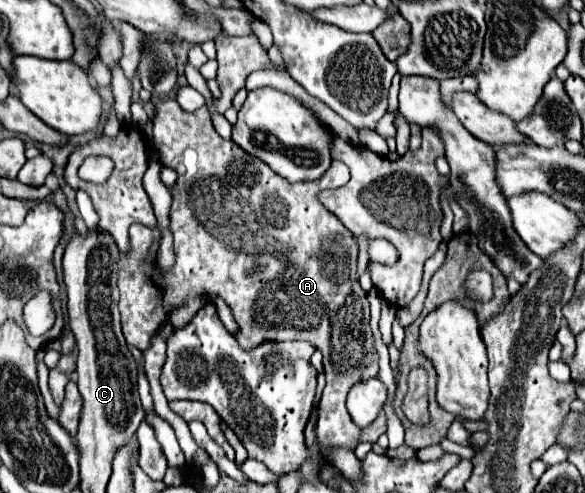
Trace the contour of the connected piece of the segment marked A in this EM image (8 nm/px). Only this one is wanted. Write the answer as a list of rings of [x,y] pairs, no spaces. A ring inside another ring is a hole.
[[[157,97],[153,101],[153,135],[151,141],[161,155],[161,163],[177,171],[177,185],[171,205],[171,231],[175,241],[175,267],[171,273],[161,273],[155,265],[145,265],[145,257],[151,241],[159,239],[159,229],[149,229],[142,224],[133,224],[131,253],[119,259],[119,311],[121,327],[127,345],[147,349],[159,325],[169,311],[182,305],[191,297],[221,295],[233,311],[237,321],[237,343],[249,351],[263,341],[287,341],[307,339],[323,351],[323,365],[327,385],[319,401],[317,439],[323,447],[357,447],[359,427],[353,423],[345,407],[345,397],[353,383],[375,377],[379,371],[379,355],[373,347],[369,327],[369,301],[355,277],[357,243],[353,233],[331,215],[319,201],[321,189],[311,183],[289,183],[273,173],[257,157],[251,157],[233,141],[225,141],[211,125],[207,107],[195,113],[185,113],[171,97]]]

